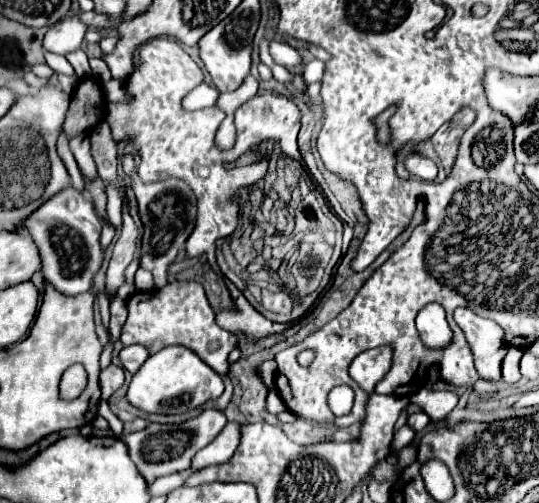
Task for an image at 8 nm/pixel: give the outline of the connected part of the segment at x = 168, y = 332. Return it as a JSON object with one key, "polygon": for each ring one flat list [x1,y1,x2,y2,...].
{"polygon":[[173,280,163,288,155,288,149,292,135,292,127,300,127,308,129,308,129,318,121,332,123,346,141,344,151,354,155,354,167,346,181,344,191,348,195,354,199,354,209,366,213,366,213,370,217,370,219,366,217,372,221,376,229,374,231,368,229,352,231,348,237,346,237,338,233,332,227,332,221,326,217,326,215,312,209,306,203,286,199,282]]}

